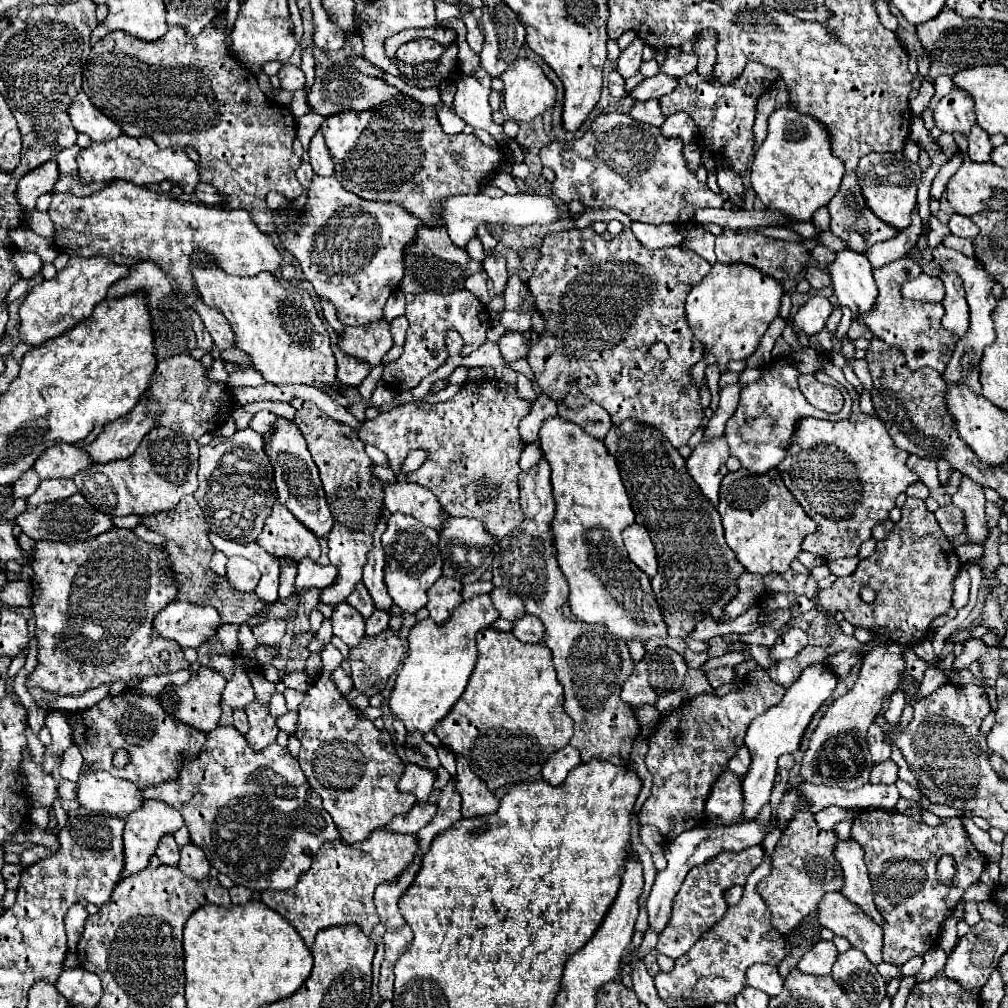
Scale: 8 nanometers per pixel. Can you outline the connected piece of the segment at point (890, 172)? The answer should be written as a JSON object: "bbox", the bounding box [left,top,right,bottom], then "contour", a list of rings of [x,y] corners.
{"bbox":[857,152,921,230],"contour":[[[883,152],[883,154],[867,154],[857,168],[859,186],[863,196],[867,198],[867,206],[887,224],[903,230],[911,224],[911,212],[917,206],[917,186],[921,178],[921,170],[915,162],[907,160],[901,152]]]}

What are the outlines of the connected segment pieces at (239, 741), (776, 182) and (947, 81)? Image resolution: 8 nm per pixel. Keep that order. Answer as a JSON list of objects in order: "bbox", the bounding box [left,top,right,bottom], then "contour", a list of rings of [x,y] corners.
[{"bbox":[141,726,339,890],"contour":[[[217,726],[207,734],[207,740],[197,758],[183,756],[181,772],[177,778],[165,780],[157,786],[147,786],[141,790],[141,794],[143,798],[161,800],[179,810],[185,826],[189,828],[191,842],[205,850],[211,866],[221,874],[227,874],[235,884],[249,886],[251,890],[293,888],[301,874],[309,870],[313,854],[319,850],[321,842],[339,838],[333,818],[323,808],[319,794],[311,790],[297,758],[293,758],[289,750],[277,742],[257,752],[249,748],[245,736],[233,726]]]},{"bbox":[751,102,845,220],"contour":[[[789,102],[777,108],[769,116],[767,140],[757,150],[753,164],[751,164],[751,186],[769,210],[779,210],[789,220],[811,220],[813,212],[821,206],[827,206],[831,196],[839,190],[843,174],[845,174],[845,164],[833,156],[829,130],[821,122],[817,122],[817,118],[803,116]]]},{"bbox":[929,76,953,110],"contour":[[[939,76],[937,78],[937,82],[935,82],[935,96],[931,98],[931,102],[929,102],[929,108],[931,110],[935,110],[935,106],[939,104],[939,100],[949,92],[953,88],[953,80],[949,78],[949,76]]]}]

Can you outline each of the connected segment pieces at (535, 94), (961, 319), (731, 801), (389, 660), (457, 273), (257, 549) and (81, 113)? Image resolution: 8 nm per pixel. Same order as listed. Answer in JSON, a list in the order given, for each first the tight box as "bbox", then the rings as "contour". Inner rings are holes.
[{"bbox":[503,58,557,122],"contour":[[[517,58],[503,74],[503,104],[515,122],[529,122],[547,112],[557,98],[557,88],[547,80],[541,66],[527,58]]]},{"bbox":[939,272,969,340],"contour":[[[943,272],[939,276],[945,284],[945,298],[943,298],[943,308],[945,308],[945,316],[941,320],[941,324],[955,332],[957,338],[961,340],[965,336],[965,332],[969,330],[969,306],[965,300],[965,290],[961,284],[961,278],[955,272]]]},{"bbox":[705,770,741,824],"contour":[[[725,770],[705,800],[705,820],[713,824],[733,824],[741,820],[741,796],[741,778]]]},{"bbox":[349,626,405,696],"contour":[[[391,626],[377,636],[363,636],[361,644],[349,650],[351,678],[355,690],[367,696],[381,692],[389,676],[399,668],[405,656],[403,638]]]},{"bbox":[399,228,481,294],"contour":[[[419,228],[413,244],[405,248],[405,276],[399,284],[399,290],[405,294],[419,294],[419,292],[455,292],[461,290],[467,276],[471,272],[479,272],[481,264],[473,262],[465,248],[459,248],[451,242],[445,228]],[[477,264],[477,266],[475,266]]]},{"bbox":[209,534,279,604],"contour":[[[213,534],[213,538],[209,538],[209,540],[211,540],[211,544],[217,550],[225,552],[227,556],[237,554],[237,556],[243,556],[247,560],[253,560],[259,566],[261,580],[259,580],[259,586],[255,588],[255,592],[257,592],[257,596],[261,596],[263,602],[273,604],[279,598],[277,596],[277,586],[279,586],[279,558],[273,558],[257,542],[245,546],[245,544],[235,544],[235,542],[223,540],[217,534]]]},{"bbox":[69,90,121,142],"contour":[[[79,90],[73,98],[73,104],[69,106],[69,118],[77,132],[85,132],[95,142],[111,140],[121,134],[121,128],[97,110],[83,90]]]}]

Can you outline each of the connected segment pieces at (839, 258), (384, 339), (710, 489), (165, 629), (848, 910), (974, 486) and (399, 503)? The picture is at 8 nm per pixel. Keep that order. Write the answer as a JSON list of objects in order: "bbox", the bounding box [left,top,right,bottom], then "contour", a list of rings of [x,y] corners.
[{"bbox":[827,250,877,316],"contour":[[[851,250],[835,252],[835,260],[827,264],[827,272],[831,276],[831,284],[837,300],[851,308],[857,316],[861,312],[869,312],[877,298],[877,286],[873,282],[871,264],[863,254]]]},{"bbox":[339,320,393,364],"contour":[[[377,320],[361,328],[345,328],[339,340],[339,348],[349,356],[363,360],[365,364],[381,364],[381,358],[393,346],[387,320]]]},{"bbox":[687,438,729,506],"contour":[[[723,438],[713,442],[701,442],[687,458],[687,470],[691,478],[697,482],[707,500],[713,502],[713,506],[717,506],[719,500],[721,480],[729,472],[725,468],[727,458],[729,458],[729,448]]]},{"bbox":[153,602,221,648],"contour":[[[169,602],[157,616],[153,618],[153,632],[161,634],[163,638],[175,640],[179,646],[189,646],[189,648],[199,648],[201,642],[207,638],[215,636],[215,628],[221,624],[219,614],[211,606],[197,606],[189,602]]]},{"bbox":[817,892,883,964],"contour":[[[841,892],[825,894],[817,908],[819,924],[829,928],[835,936],[843,936],[853,948],[859,948],[873,964],[879,964],[883,930],[871,922],[859,906],[847,900]]]},{"bbox":[953,478,989,542],"contour":[[[963,478],[959,490],[953,494],[953,504],[961,508],[965,516],[965,534],[973,542],[981,542],[987,538],[989,530],[985,524],[985,494],[983,486],[973,482],[971,478]]]},{"bbox":[383,482,445,532],"contour":[[[395,482],[395,484],[385,484],[383,492],[385,492],[383,504],[389,514],[403,512],[435,528],[437,532],[441,530],[445,514],[429,488],[411,482]]]}]

